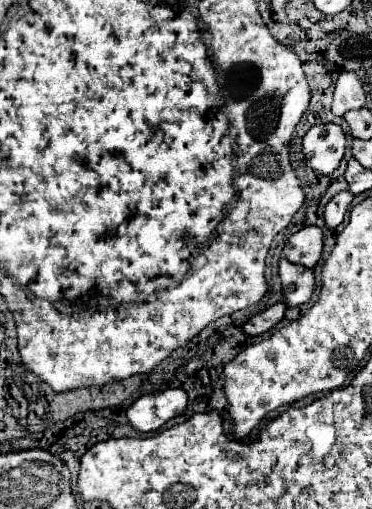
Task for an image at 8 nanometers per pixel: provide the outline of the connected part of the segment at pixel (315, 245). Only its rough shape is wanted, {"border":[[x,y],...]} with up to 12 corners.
{"border":[[303,227],[291,235],[283,255],[313,269],[323,251],[323,231]]}

